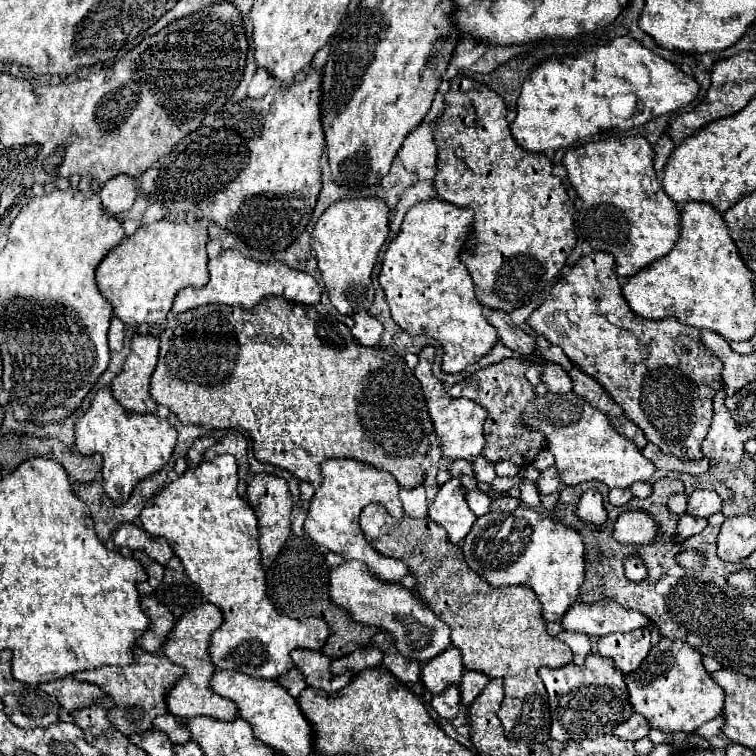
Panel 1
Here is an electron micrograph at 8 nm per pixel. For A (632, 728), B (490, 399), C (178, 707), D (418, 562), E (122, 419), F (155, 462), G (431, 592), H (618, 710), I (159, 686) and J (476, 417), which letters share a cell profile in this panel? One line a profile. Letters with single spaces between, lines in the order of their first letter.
A
B
C
D G
E F
H
I
J

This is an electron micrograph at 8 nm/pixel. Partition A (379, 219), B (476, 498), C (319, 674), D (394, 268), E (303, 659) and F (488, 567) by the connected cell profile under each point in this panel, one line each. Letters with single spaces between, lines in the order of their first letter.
A
B
C E
D
F

